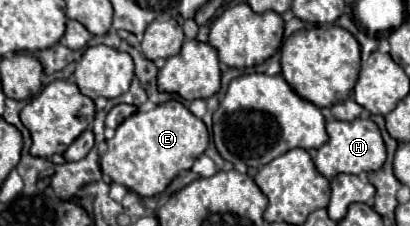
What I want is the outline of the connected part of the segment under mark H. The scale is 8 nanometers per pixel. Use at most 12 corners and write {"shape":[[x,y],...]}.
{"shape":[[371,119],[327,121],[313,155],[323,177],[361,175],[385,163]]}

